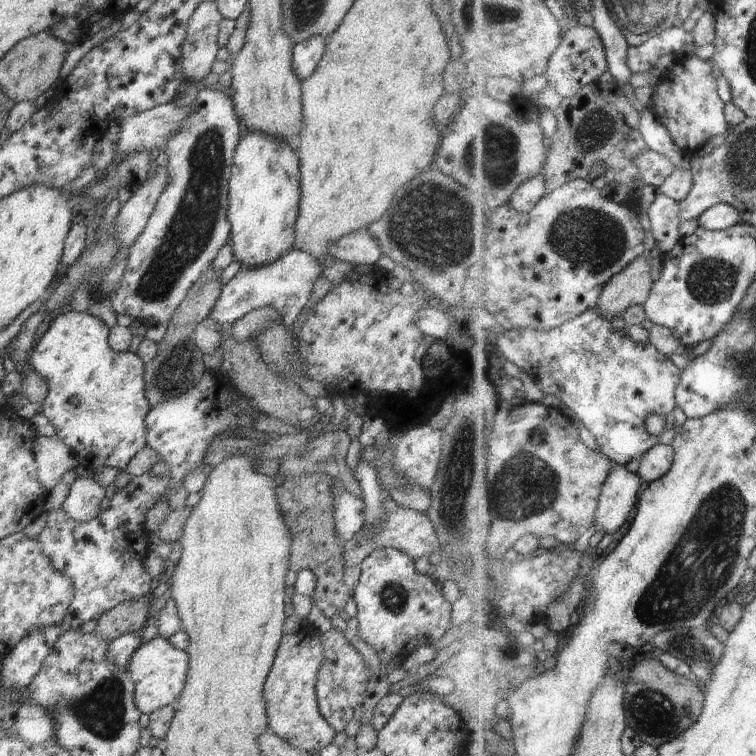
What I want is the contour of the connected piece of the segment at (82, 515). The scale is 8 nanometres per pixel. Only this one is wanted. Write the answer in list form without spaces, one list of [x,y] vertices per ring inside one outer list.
[[[90,473],[87,477],[74,480],[61,507],[73,521],[88,522],[98,516],[101,511],[100,502],[104,497],[105,488]]]

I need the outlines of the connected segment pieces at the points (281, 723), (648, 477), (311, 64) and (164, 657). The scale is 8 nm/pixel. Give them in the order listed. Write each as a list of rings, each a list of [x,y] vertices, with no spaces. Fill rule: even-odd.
[[[295,632],[285,634],[278,645],[272,668],[263,686],[263,697],[270,730],[293,747],[309,753],[317,753],[321,748],[334,742],[335,730],[320,714],[316,683],[323,646],[319,632]]]
[[[657,444],[644,456],[638,473],[646,483],[654,483],[672,470],[675,460],[676,449],[672,444]]]
[[[321,36],[293,45],[292,70],[300,78],[309,77],[316,70],[325,50],[326,39]]]
[[[156,636],[142,644],[133,652],[126,670],[134,679],[133,697],[142,714],[152,714],[166,705],[172,704],[181,694],[186,682],[189,656],[186,651],[174,648],[169,639]]]

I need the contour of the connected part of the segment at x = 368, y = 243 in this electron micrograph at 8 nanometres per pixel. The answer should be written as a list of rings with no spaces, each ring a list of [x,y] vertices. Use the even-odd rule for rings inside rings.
[[[366,230],[349,232],[337,240],[329,250],[331,261],[342,260],[357,264],[372,264],[378,262],[381,248],[374,237],[367,234]]]

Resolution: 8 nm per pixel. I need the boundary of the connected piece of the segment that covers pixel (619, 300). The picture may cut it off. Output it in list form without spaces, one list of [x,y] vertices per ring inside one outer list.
[[[644,254],[606,284],[598,309],[608,320],[623,316],[632,305],[648,302],[654,283],[649,254]]]

